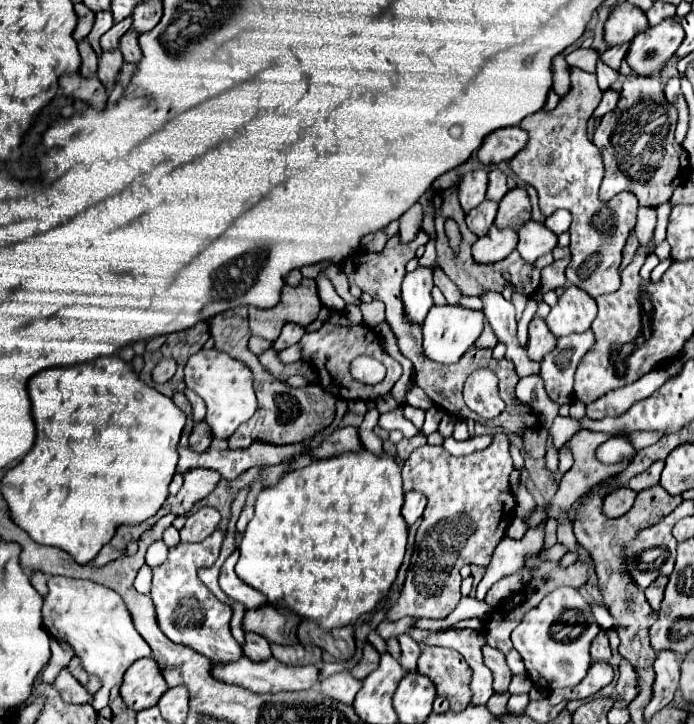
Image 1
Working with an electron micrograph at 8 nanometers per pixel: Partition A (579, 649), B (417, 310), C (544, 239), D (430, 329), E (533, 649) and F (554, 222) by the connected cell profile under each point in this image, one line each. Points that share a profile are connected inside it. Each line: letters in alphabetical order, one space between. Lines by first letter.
A E
B
C
D
F

